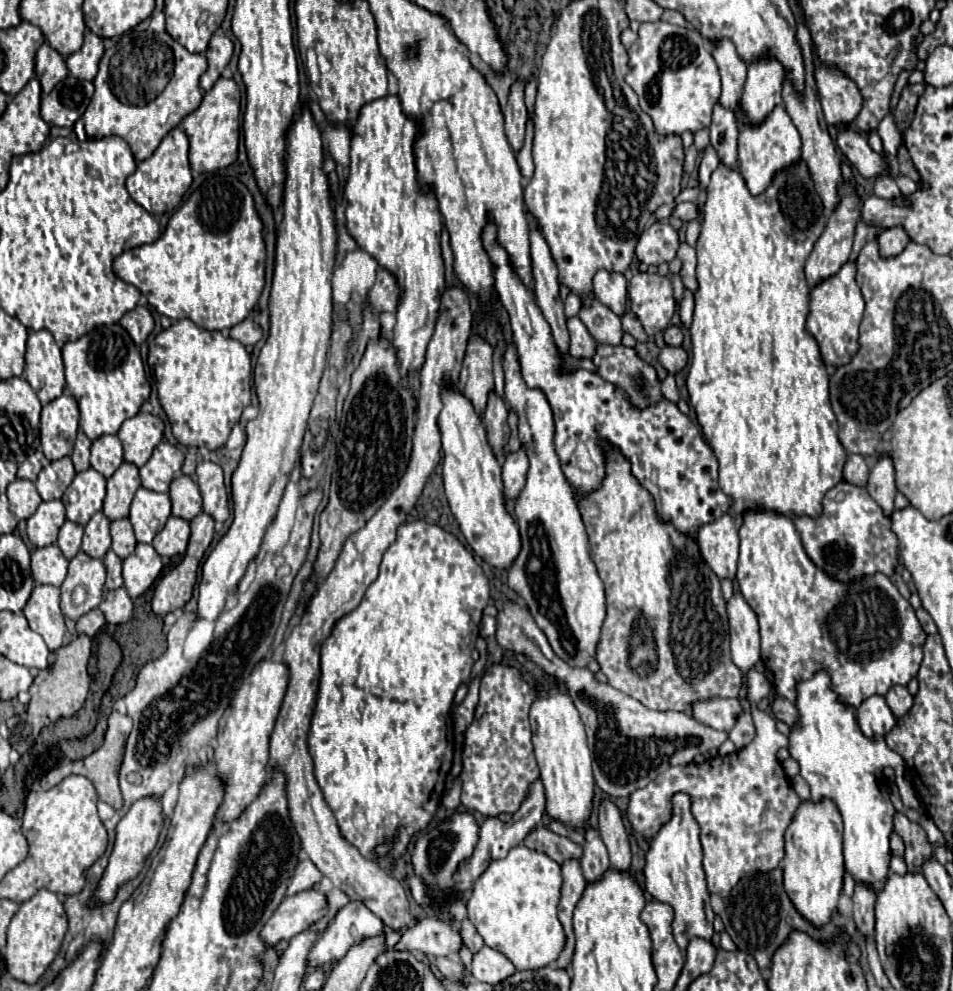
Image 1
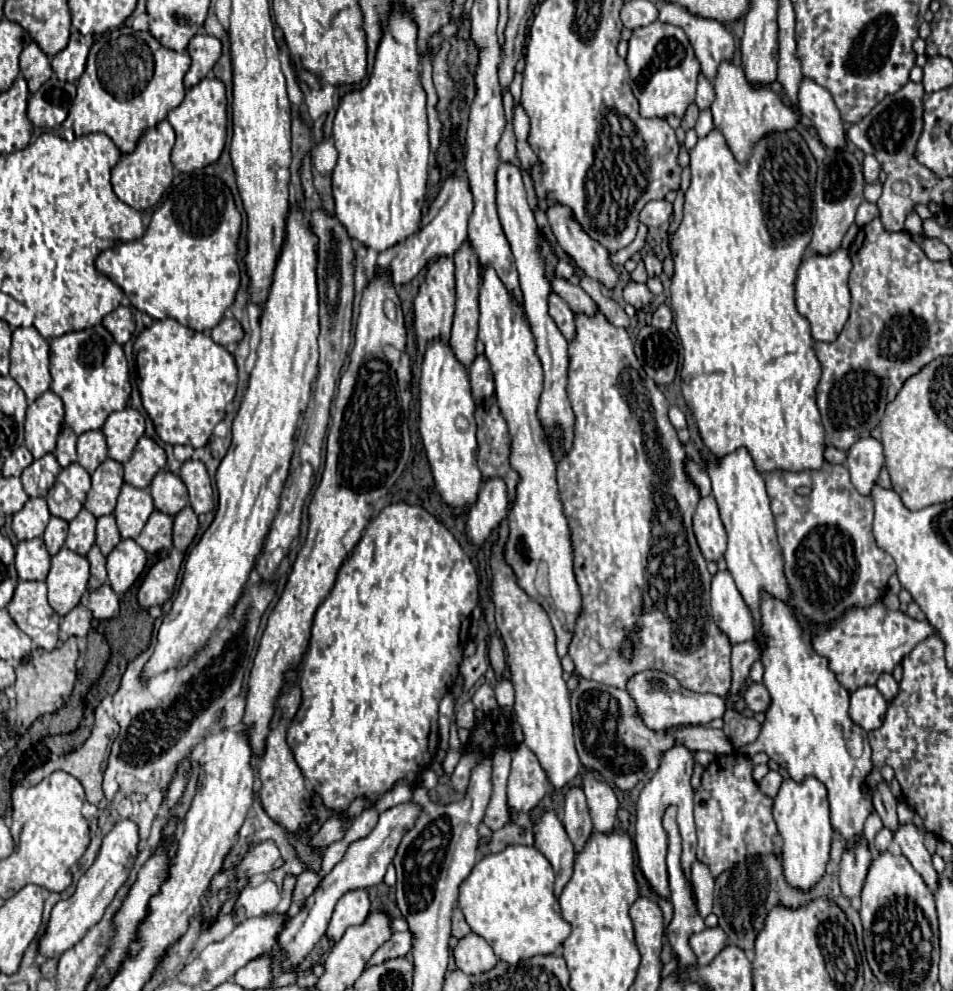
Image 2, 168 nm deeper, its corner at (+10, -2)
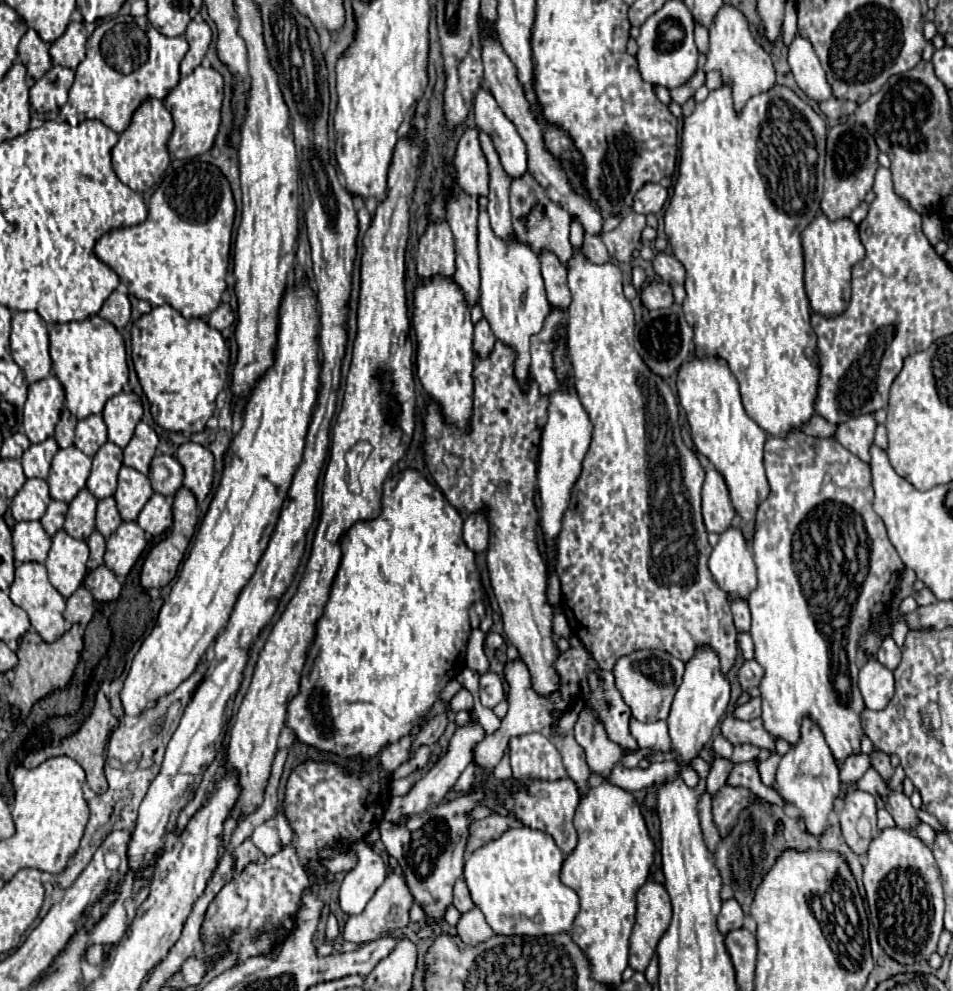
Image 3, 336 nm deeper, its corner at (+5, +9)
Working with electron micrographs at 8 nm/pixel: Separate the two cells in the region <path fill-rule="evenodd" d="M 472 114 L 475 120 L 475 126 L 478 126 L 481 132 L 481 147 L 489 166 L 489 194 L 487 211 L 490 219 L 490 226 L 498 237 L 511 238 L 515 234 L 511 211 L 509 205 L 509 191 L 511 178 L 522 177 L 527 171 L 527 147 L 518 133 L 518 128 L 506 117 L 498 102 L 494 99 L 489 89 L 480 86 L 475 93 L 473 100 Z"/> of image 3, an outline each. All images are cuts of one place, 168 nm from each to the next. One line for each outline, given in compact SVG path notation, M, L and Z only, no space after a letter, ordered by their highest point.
M480 86L473 100L475 126L491 137L500 164L511 178L522 177L527 171L527 147L518 128L506 117L489 89Z
M481 132L481 147L489 166L489 194L487 211L490 219L490 226L498 237L511 238L515 234L511 211L509 205L509 191L511 177L506 174L500 164L498 153L491 144L491 137Z

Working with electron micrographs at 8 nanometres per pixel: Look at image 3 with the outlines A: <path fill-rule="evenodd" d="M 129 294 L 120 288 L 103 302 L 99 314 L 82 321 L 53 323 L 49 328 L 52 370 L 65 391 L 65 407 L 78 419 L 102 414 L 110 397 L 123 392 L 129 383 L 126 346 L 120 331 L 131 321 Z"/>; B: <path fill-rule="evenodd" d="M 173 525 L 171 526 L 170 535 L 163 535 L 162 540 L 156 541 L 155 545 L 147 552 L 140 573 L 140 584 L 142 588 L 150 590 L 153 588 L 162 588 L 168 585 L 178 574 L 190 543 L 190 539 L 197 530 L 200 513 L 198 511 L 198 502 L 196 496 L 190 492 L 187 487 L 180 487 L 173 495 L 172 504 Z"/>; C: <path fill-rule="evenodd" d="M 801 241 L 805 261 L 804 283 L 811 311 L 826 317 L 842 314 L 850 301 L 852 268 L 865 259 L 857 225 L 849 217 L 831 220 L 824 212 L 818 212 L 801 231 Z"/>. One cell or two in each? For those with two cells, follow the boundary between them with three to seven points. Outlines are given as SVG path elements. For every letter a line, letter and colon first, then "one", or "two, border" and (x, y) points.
A: two, border (98, 316), (107, 320), (119, 332)
B: one
C: one

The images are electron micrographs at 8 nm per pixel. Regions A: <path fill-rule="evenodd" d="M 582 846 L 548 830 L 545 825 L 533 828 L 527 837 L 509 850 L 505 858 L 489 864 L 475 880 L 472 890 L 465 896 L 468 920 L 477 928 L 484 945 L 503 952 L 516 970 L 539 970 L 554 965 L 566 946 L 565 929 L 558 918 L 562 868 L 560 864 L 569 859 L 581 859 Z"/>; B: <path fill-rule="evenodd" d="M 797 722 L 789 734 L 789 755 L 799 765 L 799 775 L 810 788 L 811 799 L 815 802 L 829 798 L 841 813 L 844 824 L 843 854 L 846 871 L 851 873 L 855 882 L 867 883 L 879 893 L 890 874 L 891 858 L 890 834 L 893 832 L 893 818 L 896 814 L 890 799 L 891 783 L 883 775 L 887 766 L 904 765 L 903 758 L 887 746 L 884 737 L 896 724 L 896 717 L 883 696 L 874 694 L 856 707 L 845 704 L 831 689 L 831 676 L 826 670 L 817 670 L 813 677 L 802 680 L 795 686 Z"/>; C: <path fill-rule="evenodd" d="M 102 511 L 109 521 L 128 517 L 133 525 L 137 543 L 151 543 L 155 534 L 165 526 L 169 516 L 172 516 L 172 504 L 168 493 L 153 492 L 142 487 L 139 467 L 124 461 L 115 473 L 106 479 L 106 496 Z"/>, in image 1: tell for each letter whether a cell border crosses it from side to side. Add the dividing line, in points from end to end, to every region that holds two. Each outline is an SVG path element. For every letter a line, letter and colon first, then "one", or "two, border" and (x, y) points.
A: two, border (521, 843), (538, 851), (543, 851), (559, 865)
B: two, border (857, 708), (856, 718), (859, 728), (868, 736), (877, 735), (883, 737)
C: two, border (141, 487), (132, 497), (128, 516)

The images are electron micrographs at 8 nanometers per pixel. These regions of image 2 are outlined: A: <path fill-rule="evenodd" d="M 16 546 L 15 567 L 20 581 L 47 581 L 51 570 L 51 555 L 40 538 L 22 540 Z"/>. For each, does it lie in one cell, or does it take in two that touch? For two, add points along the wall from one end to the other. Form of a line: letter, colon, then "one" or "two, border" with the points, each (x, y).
A: one

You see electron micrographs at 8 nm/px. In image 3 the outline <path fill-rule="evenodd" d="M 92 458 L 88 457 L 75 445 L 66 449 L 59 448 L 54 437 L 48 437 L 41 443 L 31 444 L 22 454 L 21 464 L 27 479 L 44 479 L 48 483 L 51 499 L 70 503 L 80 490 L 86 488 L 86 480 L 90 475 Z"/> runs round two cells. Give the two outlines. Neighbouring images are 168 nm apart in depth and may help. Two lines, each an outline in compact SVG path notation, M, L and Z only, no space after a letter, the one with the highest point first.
M48 437L41 443L31 444L22 454L21 464L27 479L38 478L46 480L54 454L59 449L54 437Z
M75 445L59 448L52 458L46 482L51 499L70 503L80 490L86 488L92 458Z

